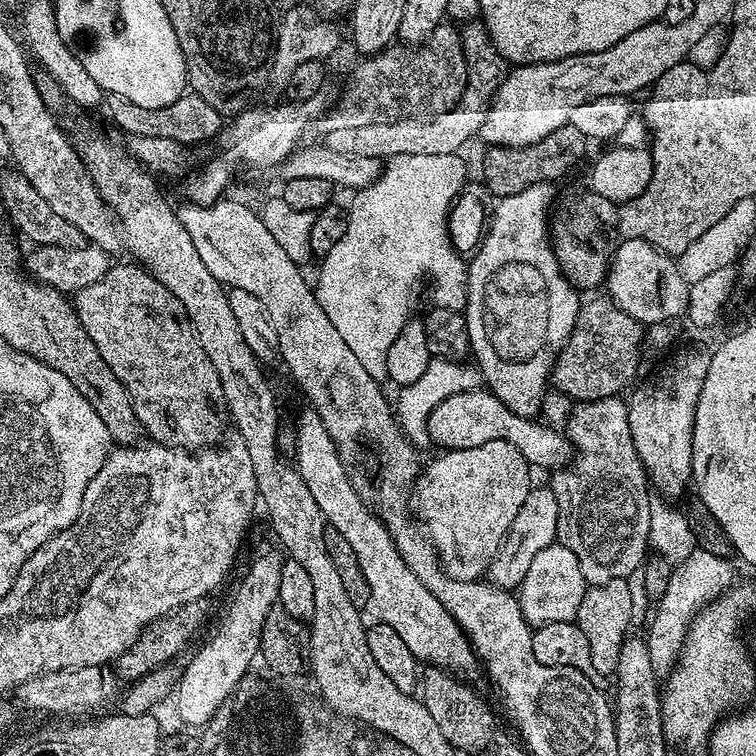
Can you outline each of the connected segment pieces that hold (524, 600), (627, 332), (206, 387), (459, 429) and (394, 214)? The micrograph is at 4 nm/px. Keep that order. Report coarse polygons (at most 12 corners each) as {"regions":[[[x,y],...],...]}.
{"regions":[[[554,543],[520,583],[533,626],[575,621],[586,585],[578,554]],[[611,299],[581,307],[552,367],[572,402],[637,383],[646,328]],[[135,262],[75,293],[141,429],[219,445],[230,417],[182,302]],[[487,390],[442,401],[440,450],[510,442],[533,469],[574,460],[563,431],[514,414]],[[460,154],[387,161],[347,209],[314,291],[362,362],[386,358],[412,291],[463,309],[448,238]]]}

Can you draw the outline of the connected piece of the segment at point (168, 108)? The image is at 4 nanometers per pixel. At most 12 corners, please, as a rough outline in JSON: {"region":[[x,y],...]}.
{"region":[[113,92],[102,105],[128,136],[185,146],[215,141],[222,117],[206,98],[143,108]]}

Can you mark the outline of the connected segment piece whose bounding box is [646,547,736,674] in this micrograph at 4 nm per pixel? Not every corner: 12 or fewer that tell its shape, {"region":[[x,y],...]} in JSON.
{"region":[[701,548],[673,567],[646,639],[672,671],[692,619],[733,587],[731,559]]}

